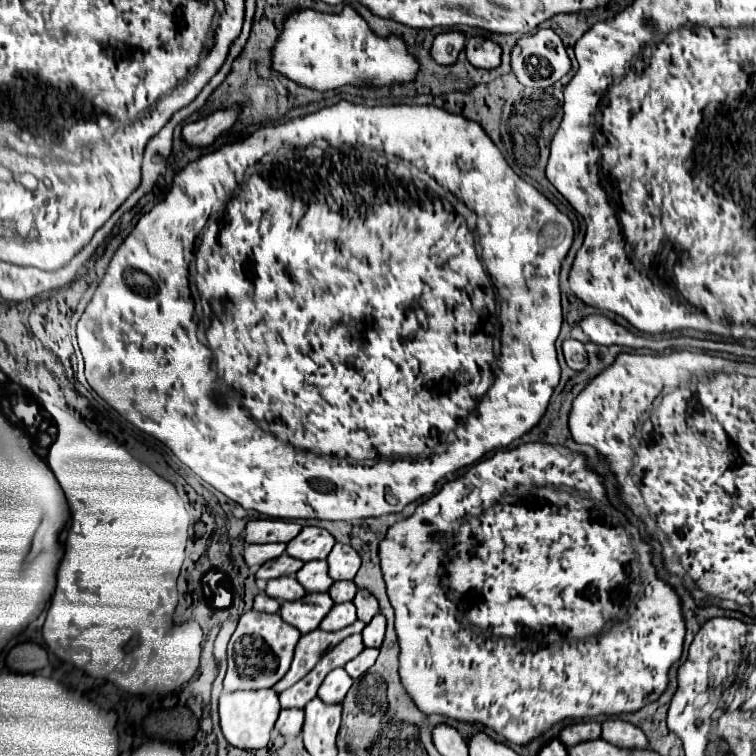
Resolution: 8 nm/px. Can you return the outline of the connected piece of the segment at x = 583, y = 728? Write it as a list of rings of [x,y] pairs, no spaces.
[[[575,722],[575,724],[569,724],[565,726],[561,732],[559,732],[559,740],[565,744],[565,746],[571,746],[571,744],[579,744],[583,740],[595,740],[601,736],[601,726],[599,722]]]

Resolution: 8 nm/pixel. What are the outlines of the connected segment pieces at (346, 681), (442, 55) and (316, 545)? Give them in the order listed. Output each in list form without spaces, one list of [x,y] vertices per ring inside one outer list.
[[[335,668],[335,670],[331,670],[331,672],[325,676],[325,680],[321,682],[317,696],[319,696],[323,702],[327,702],[327,704],[341,702],[341,700],[345,698],[347,690],[351,688],[351,684],[353,684],[351,676],[347,676],[347,672],[345,672],[343,668]]]
[[[445,32],[435,36],[431,46],[431,58],[441,66],[455,64],[459,52],[465,46],[465,36],[461,32]]]
[[[305,526],[295,540],[287,544],[287,554],[293,558],[299,558],[303,562],[309,560],[323,560],[335,544],[335,538],[317,526]]]

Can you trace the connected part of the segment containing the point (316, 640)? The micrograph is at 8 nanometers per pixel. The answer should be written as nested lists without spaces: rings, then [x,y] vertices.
[[[355,620],[351,626],[347,628],[341,628],[337,632],[325,632],[321,628],[313,630],[313,632],[307,632],[299,638],[299,644],[295,648],[295,658],[293,658],[293,664],[289,668],[289,672],[273,686],[277,692],[283,692],[285,688],[293,686],[297,680],[301,680],[319,660],[321,656],[333,648],[335,644],[339,644],[343,638],[355,634],[355,632],[361,632],[365,628],[365,622],[361,620]]]

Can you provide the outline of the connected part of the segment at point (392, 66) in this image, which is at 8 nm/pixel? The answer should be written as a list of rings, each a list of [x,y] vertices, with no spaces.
[[[349,6],[341,14],[295,12],[295,16],[287,18],[283,36],[273,50],[273,68],[277,72],[315,90],[331,90],[343,84],[365,86],[371,82],[389,86],[393,82],[409,82],[415,78],[417,66],[401,38],[394,34],[386,38],[375,36],[367,22]]]

